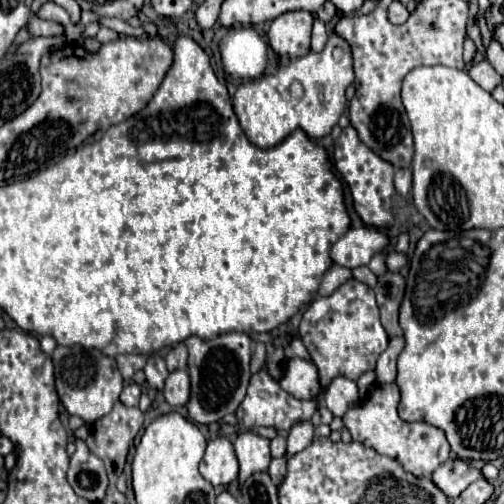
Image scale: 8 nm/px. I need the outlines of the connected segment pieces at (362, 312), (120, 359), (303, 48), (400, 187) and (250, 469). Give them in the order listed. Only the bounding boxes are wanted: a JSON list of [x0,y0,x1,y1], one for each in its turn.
[[299,279,387,381],[115,355,147,381],[267,11,313,57],[395,169,413,197],[235,433,269,485]]

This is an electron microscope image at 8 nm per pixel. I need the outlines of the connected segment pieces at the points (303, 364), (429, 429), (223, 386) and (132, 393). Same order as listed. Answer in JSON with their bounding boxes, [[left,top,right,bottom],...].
[[279,357,327,401],[343,383,449,477],[185,333,251,425],[121,383,141,407]]

